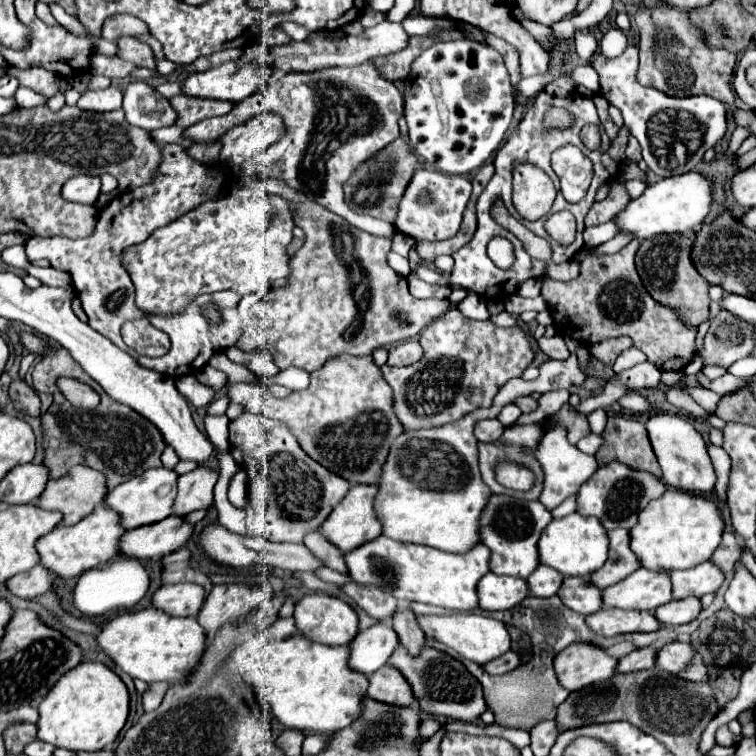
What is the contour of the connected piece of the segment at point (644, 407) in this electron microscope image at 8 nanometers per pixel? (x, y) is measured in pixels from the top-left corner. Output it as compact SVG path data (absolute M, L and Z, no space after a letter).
M625 392L621 398L619 398L619 404L623 406L623 408L627 408L627 410L633 410L633 412L651 412L653 410L653 406L641 396L641 394L637 394L637 392Z

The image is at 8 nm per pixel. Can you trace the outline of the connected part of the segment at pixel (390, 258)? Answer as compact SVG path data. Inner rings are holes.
M390 251L387 256L387 262L393 270L403 277L407 277L411 272L408 258L405 258L394 251Z

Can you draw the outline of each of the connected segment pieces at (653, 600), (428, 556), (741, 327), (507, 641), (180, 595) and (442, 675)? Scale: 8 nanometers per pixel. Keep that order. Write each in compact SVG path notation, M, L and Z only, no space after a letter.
M639 568L625 580L603 590L603 604L621 610L655 610L671 602L669 574L653 574L653 570Z
M379 536L363 546L357 546L351 554L345 554L345 562L349 576L355 582L379 586L397 600L415 600L447 610L467 612L477 608L477 582L489 572L489 556L491 552L483 544L477 544L475 550L469 550L467 554L449 554L437 548L395 542L387 536Z
M719 310L705 336L705 364L731 366L733 362L747 358L755 346L753 336L755 330L751 330L749 322L735 318L735 314L727 314L727 310Z
M451 614L451 616L417 616L421 630L427 636L437 638L439 642L443 642L445 646L457 650L461 656L465 656L467 660L473 660L477 664L487 664L493 658L499 658L501 654L505 654L511 648L511 638L509 632L505 628L503 622L487 618L487 616L479 616L479 614Z
M165 584L153 594L153 606L171 616L195 616L203 608L205 588L199 584Z
M397 646L395 654L391 654L387 664L395 666L405 676L405 680L411 684L415 698L419 700L419 708L427 714L433 714L437 718L453 718L453 720L473 722L487 710L479 680L473 674L469 680L469 670L459 660L451 658L449 654L423 646L419 656L411 658L411 654L407 654L407 650L403 650L403 646Z

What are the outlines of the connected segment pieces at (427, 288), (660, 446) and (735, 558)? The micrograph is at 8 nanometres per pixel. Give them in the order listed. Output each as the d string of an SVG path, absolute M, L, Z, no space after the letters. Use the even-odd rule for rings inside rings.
M409 276L409 290L415 298L439 298L439 300L447 300L451 296L451 288L449 286L433 286L427 284L423 280L417 280L415 276Z
M653 414L647 422L645 422L651 446L655 450L655 456L661 464L663 470L663 478L669 486L679 488L679 490L687 490L693 494L709 494L715 486L715 472L713 472L713 464L709 460L707 454L707 446L701 438L701 434L693 428L691 422L687 422L681 416L675 414Z
M729 528L723 534L723 542L711 556L711 562L715 562L725 574L731 574L735 570L735 566L741 562L741 554L743 554L743 546L739 544L735 532ZM721 546L727 546L727 548L721 548Z

